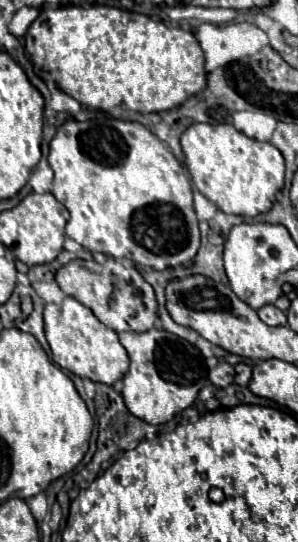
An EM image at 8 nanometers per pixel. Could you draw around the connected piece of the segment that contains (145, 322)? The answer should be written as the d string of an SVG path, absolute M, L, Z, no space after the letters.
M108 256L104 264L98 264L96 260L70 260L56 272L56 282L66 296L72 296L88 306L102 324L116 332L146 332L158 318L158 304L152 286L140 276L136 268L124 268L112 256Z

